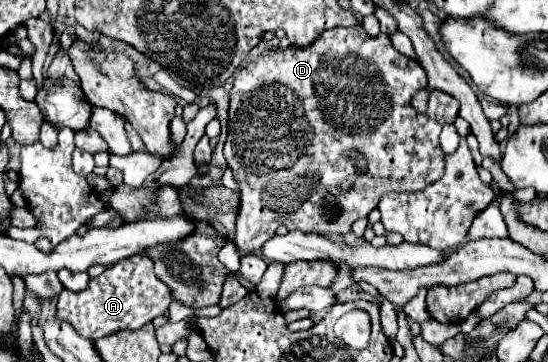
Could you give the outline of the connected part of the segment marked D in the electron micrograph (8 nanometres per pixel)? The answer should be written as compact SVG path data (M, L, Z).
M362 25L330 29L330 31L322 33L322 37L316 41L316 45L308 45L308 47L288 47L286 51L268 49L268 51L264 51L264 53L262 53L254 63L246 65L246 67L238 73L238 77L236 77L236 81L234 81L234 87L232 87L232 95L230 95L230 119L228 119L228 137L226 137L226 143L224 143L224 157L226 157L228 165L230 165L230 169L234 171L234 179L238 181L240 191L242 191L242 207L240 207L240 213L238 213L238 223L236 223L236 233L234 233L234 245L238 247L240 257L250 255L250 253L260 253L260 249L262 249L264 241L266 241L266 239L270 239L270 237L274 235L274 231L276 231L276 227L278 227L278 225L286 225L286 227L288 227L288 231L298 229L298 231L302 231L302 233L344 235L344 233L348 233L348 231L350 231L350 227L352 227L352 223L354 223L356 219L360 219L360 217L368 217L368 213L370 213L372 209L376 209L376 205L378 205L378 201L380 201L380 197L382 197L384 193L390 193L390 191L418 191L418 189L424 189L430 181L436 181L438 177L442 177L442 169L444 169L444 153L442 153L442 149L440 149L438 137L440 137L440 131L442 131L442 125L444 125L444 123L454 123L454 119L458 117L458 107L460 107L460 105L458 105L458 101L456 101L456 99L452 99L448 93L432 91L426 113L418 113L418 111L410 105L410 99L414 97L414 93L416 93L418 89L424 89L426 85L428 85L428 81L426 81L426 71L418 65L418 61L414 61L414 59L410 59L410 57L402 55L400 51L396 51L396 49L394 49L394 45L392 45L392 41L390 41L390 37L388 37L386 33L380 33L378 37L370 37L370 35L364 31L364 27L362 27Z

